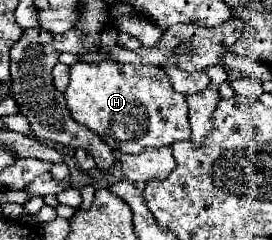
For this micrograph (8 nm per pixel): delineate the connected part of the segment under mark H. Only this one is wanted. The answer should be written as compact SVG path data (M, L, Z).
M117 61L71 65L67 107L75 121L95 131L115 153L141 153L145 147L173 145L191 137L185 97L171 87L169 75L155 65L125 65Z

